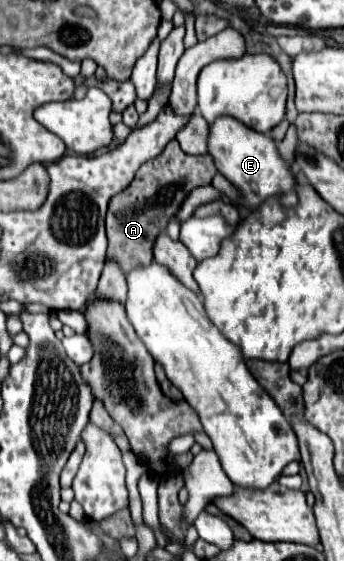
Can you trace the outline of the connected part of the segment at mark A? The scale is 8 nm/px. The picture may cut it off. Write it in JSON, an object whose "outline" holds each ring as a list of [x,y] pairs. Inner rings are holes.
{"outline":[[[172,139],[162,155],[146,161],[134,175],[132,183],[114,195],[108,203],[108,215],[106,215],[106,233],[108,233],[108,257],[116,259],[124,273],[128,273],[134,265],[148,265],[152,261],[152,245],[154,239],[166,229],[168,221],[174,217],[186,195],[200,185],[210,185],[212,177],[216,173],[214,159],[210,155],[186,155],[180,153],[180,145],[176,139]],[[162,189],[164,189],[164,201],[162,201]],[[162,219],[162,221],[156,221]]]}

